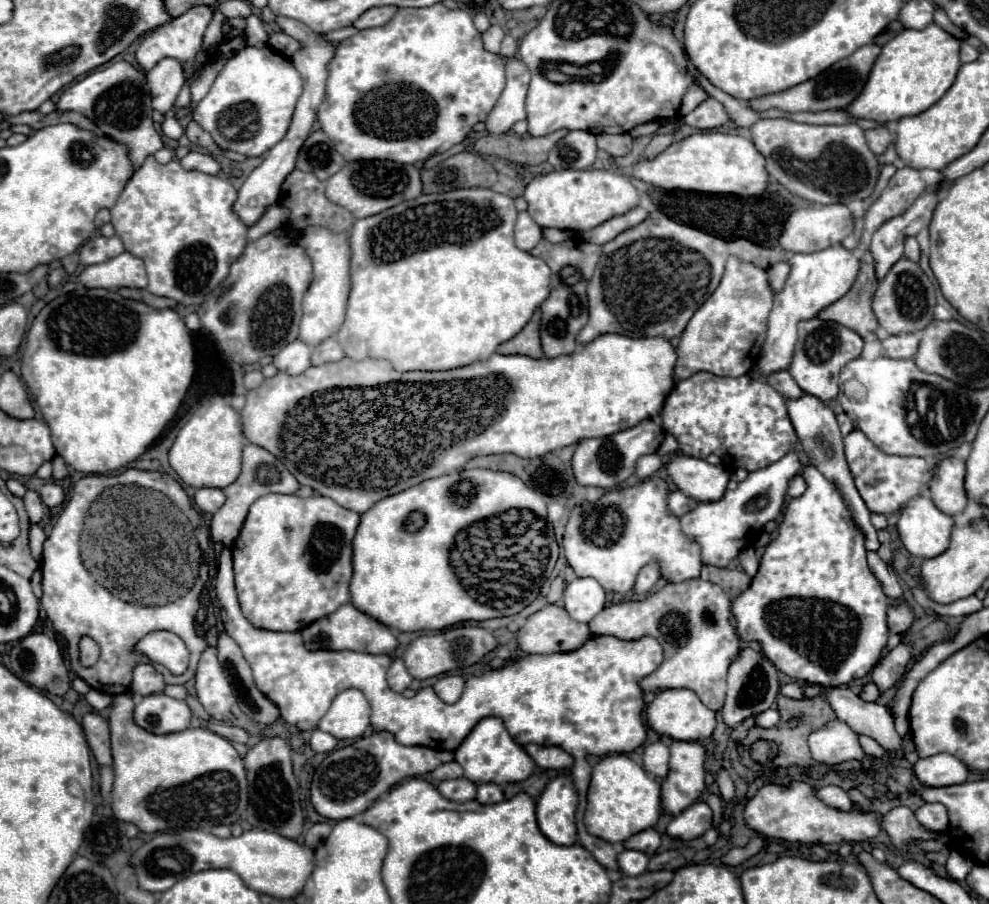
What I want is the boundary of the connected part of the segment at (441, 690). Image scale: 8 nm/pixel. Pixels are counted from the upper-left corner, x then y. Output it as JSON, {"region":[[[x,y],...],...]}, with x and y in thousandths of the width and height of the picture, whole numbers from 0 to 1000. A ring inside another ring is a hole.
{"region":[[[451,747],[445,749],[439,756],[439,764],[441,769],[449,775],[449,778],[461,778],[469,764],[469,751],[463,747]]]}

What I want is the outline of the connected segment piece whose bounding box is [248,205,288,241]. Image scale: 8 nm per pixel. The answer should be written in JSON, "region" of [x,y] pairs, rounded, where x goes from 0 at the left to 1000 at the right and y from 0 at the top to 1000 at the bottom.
{"region":[[[275,227],[267,236],[267,240],[259,249],[255,249],[251,253],[251,264],[257,267],[257,264],[261,264],[261,262],[265,262],[265,260],[269,260],[269,258],[285,251],[289,247],[289,242],[291,242],[291,231],[285,229],[285,227]]]}

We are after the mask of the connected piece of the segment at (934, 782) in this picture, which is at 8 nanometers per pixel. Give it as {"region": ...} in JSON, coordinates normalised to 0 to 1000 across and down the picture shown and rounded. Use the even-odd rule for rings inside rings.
{"region":[[[948,833],[936,840],[928,840],[924,846],[928,864],[936,871],[957,871],[977,866],[979,848],[961,833]]]}

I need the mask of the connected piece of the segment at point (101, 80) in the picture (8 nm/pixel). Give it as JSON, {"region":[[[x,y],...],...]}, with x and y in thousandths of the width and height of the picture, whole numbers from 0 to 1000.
{"region":[[[119,67],[113,74],[93,79],[85,87],[73,92],[71,98],[65,98],[65,103],[61,105],[57,114],[57,123],[83,125],[85,129],[95,134],[107,152],[127,160],[135,189],[144,185],[150,171],[166,163],[154,136],[154,116],[152,116],[148,83],[127,67]]]}

